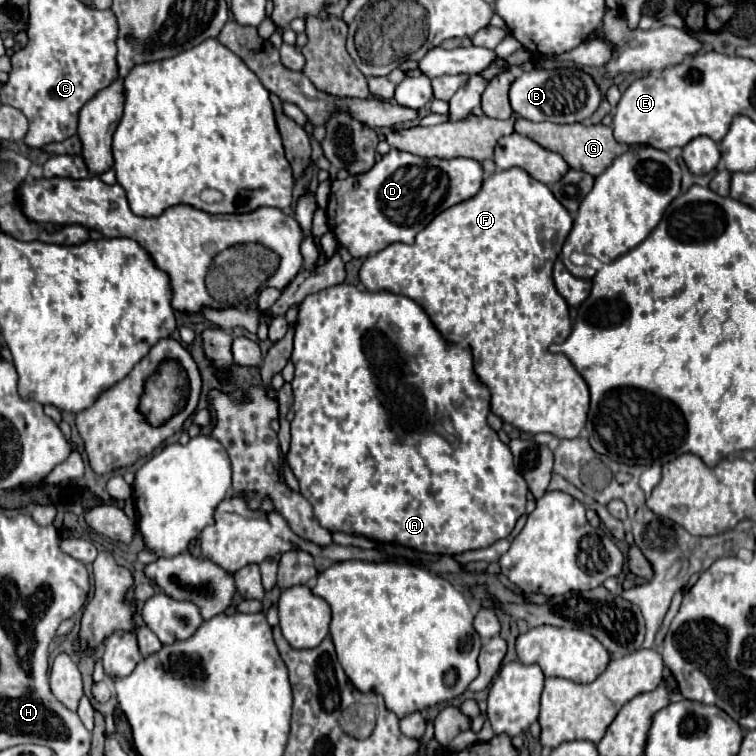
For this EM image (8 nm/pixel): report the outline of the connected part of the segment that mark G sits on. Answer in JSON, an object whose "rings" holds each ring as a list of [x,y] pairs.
{"rings":[[[519,118],[515,122],[515,132],[523,134],[523,136],[529,136],[531,140],[535,140],[537,144],[541,144],[547,150],[559,152],[571,168],[583,170],[591,176],[599,176],[605,168],[609,168],[609,164],[613,164],[613,160],[617,156],[621,156],[629,150],[629,146],[617,142],[615,136],[613,136],[613,130],[609,126],[603,126],[603,124],[595,124],[595,126],[553,124],[553,122],[531,122],[531,120]]]}

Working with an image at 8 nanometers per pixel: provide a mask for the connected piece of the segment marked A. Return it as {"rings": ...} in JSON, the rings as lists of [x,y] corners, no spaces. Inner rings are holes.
{"rings":[[[337,284],[325,290],[319,290],[315,294],[305,296],[305,300],[299,304],[297,324],[295,324],[295,342],[293,342],[293,354],[291,362],[295,364],[295,378],[293,378],[293,412],[295,418],[291,420],[291,448],[285,456],[287,466],[293,470],[295,478],[299,480],[301,494],[309,500],[313,506],[315,518],[321,522],[323,528],[329,532],[349,532],[349,534],[363,534],[371,540],[379,542],[393,542],[401,546],[409,546],[421,552],[429,554],[461,554],[467,550],[487,548],[493,542],[507,538],[517,522],[519,516],[525,514],[525,492],[529,492],[523,476],[515,470],[513,454],[509,446],[505,446],[497,432],[487,424],[489,414],[489,402],[491,392],[485,384],[477,380],[477,374],[473,370],[473,356],[471,348],[449,344],[433,326],[425,310],[409,300],[407,296],[391,294],[391,292],[369,292],[369,290],[357,290],[351,284]],[[445,418],[451,418],[457,442],[449,444],[443,436],[439,436],[433,430],[435,422],[441,422]]]}

